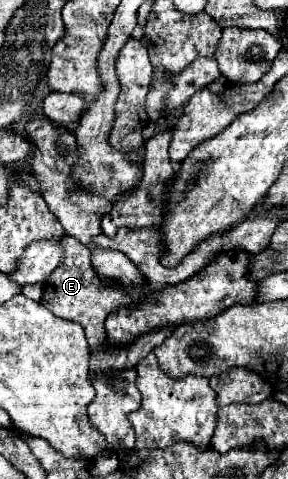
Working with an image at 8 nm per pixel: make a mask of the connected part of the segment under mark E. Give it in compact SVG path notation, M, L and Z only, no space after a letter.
M64 236L62 248L66 252L64 260L52 272L52 276L48 276L48 280L44 282L42 304L48 310L52 310L56 316L78 322L84 328L88 344L90 344L90 368L96 368L96 370L124 368L124 366L132 368L140 358L150 354L158 344L162 344L168 336L172 336L172 332L164 332L164 328L160 328L160 332L144 332L144 336L140 336L140 340L136 340L132 348L120 348L116 352L108 352L108 348L104 348L104 320L108 318L108 312L116 312L120 304L128 304L128 296L124 296L124 292L116 288L104 288L104 284L96 278L96 272L92 272L90 252L88 248L84 248L84 244L80 244L80 240L72 236Z

